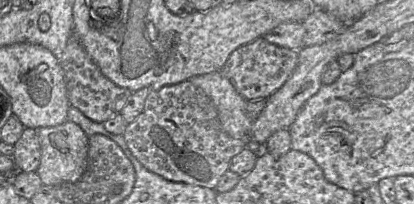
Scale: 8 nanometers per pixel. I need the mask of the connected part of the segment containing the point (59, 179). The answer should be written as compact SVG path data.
M69 120L57 126L34 129L39 136L41 145L41 161L36 172L43 184L59 186L80 179L87 168L89 150L89 137L83 129Z

